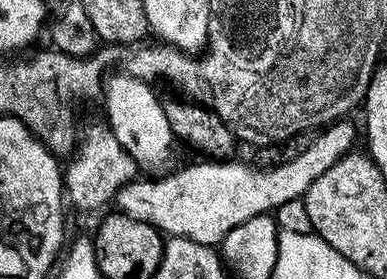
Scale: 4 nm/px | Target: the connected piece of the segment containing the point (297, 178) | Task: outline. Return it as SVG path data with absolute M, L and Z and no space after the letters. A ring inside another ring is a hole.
M339 119L314 137L298 156L266 170L252 168L239 160L202 160L164 180L136 178L118 190L114 198L117 209L129 218L157 227L169 237L195 240L205 246L219 245L236 225L252 216L272 212L289 200L302 198L316 179L353 151L356 128L350 120Z

